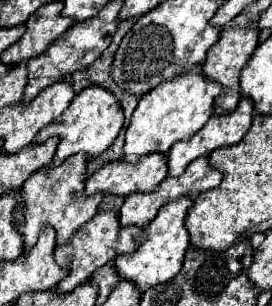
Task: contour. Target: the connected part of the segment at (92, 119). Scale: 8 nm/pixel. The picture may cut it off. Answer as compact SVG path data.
M88 85L74 97L74 101L62 113L62 121L54 121L54 125L46 125L46 129L38 133L34 143L44 143L48 137L54 137L54 135L60 137L60 145L52 161L52 167L54 167L54 165L60 165L66 157L80 151L86 151L90 157L100 155L112 145L122 125L124 125L124 111L118 97L114 97L110 91L104 91L100 85Z

